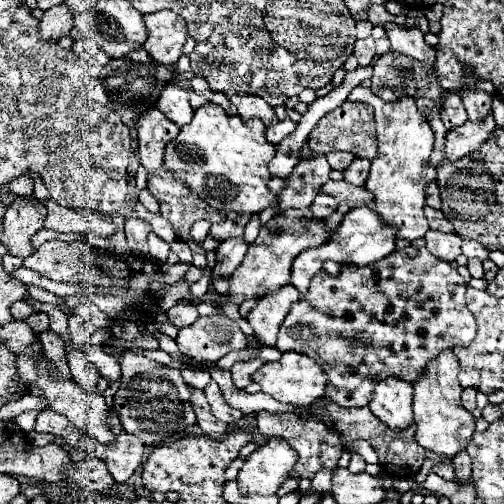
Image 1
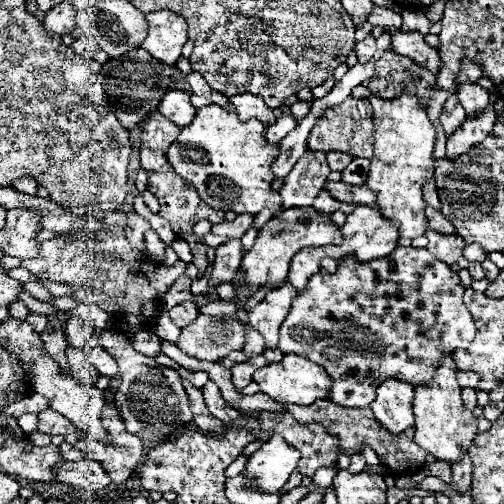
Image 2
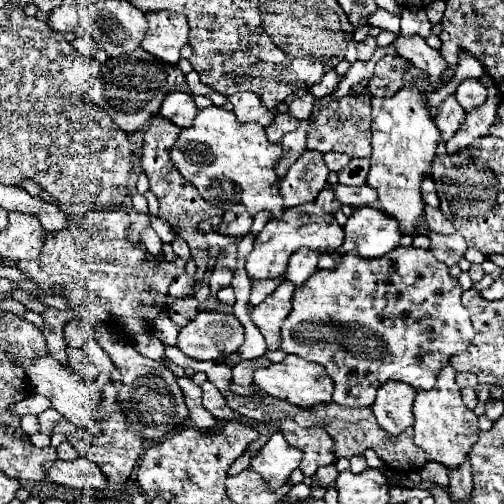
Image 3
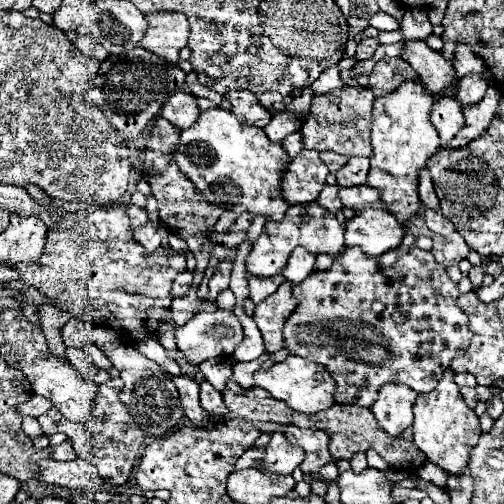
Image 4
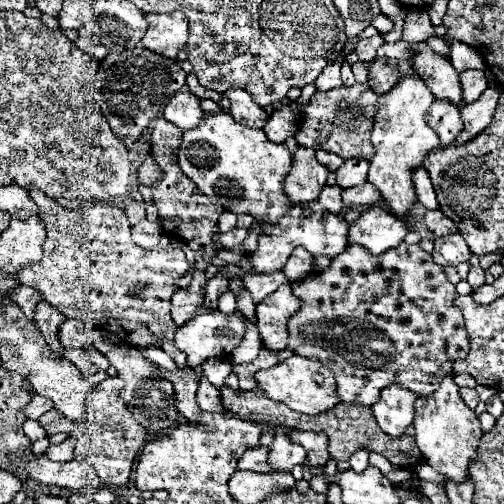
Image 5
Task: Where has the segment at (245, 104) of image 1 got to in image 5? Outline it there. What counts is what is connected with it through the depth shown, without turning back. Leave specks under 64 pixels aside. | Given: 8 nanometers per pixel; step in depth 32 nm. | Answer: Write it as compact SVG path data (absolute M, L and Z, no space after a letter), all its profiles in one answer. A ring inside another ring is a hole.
M240 88L228 90L226 98L230 100L230 114L238 124L250 128L262 128L268 120L268 114L252 100L252 96Z

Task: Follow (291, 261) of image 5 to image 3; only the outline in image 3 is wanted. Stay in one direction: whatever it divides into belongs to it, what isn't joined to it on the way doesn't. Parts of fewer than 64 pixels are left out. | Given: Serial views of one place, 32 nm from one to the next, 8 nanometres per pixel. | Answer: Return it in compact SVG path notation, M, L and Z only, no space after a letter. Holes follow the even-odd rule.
M298 248L292 254L292 260L288 262L288 272L284 272L284 278L290 280L294 286L302 286L308 276L312 276L318 268L318 252L312 252L308 248Z

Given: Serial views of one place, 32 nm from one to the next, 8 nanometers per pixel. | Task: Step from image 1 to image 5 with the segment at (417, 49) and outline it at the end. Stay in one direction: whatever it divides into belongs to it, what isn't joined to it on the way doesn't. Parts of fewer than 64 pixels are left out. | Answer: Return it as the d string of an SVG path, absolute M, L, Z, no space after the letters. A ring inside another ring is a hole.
M420 42L416 46L420 48L420 52L412 56L412 66L422 76L432 94L438 100L448 100L456 106L462 106L458 72L450 64L450 60L434 54L426 42Z

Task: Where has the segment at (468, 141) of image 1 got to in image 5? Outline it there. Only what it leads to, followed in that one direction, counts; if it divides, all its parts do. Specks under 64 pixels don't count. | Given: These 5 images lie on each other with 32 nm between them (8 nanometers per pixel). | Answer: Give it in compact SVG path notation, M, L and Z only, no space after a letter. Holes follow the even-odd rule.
M486 88L482 92L480 100L476 100L472 104L464 104L460 108L464 128L454 144L466 144L468 140L472 140L476 134L480 134L490 124L496 104L498 104L498 96L500 96L498 88Z

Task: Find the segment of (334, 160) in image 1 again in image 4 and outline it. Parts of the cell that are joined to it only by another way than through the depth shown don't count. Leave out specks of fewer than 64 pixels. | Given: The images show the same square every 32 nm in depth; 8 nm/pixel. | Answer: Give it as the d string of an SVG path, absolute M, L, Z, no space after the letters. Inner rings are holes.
M320 152L320 160L328 166L330 172L338 172L348 162L346 156L340 156L340 154L334 154L334 152Z

